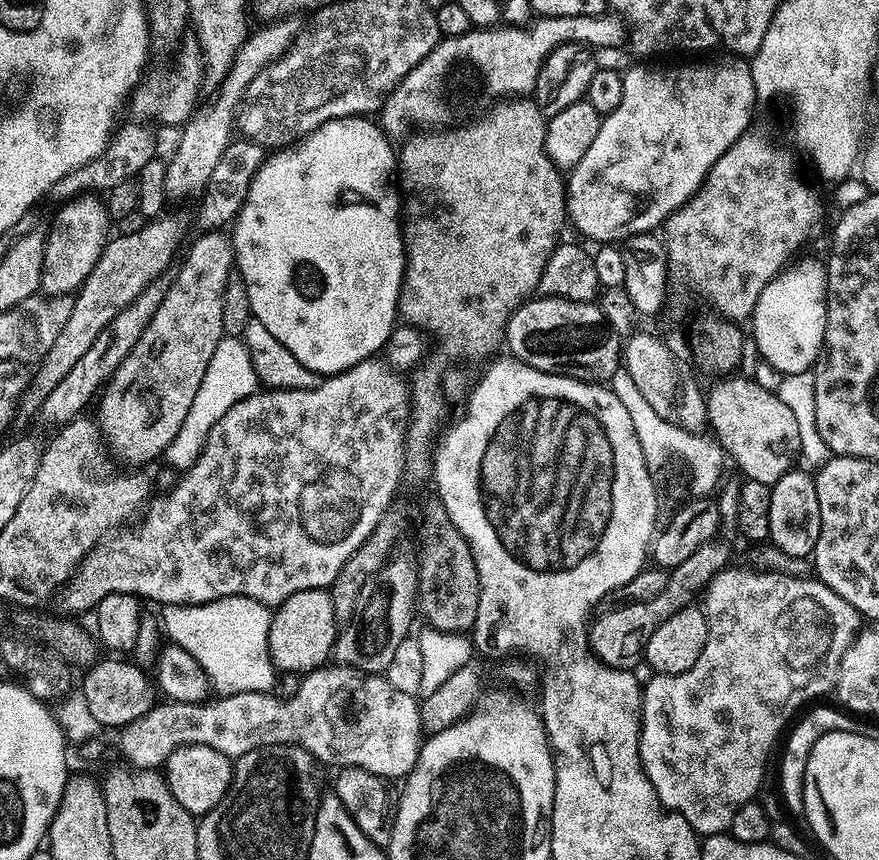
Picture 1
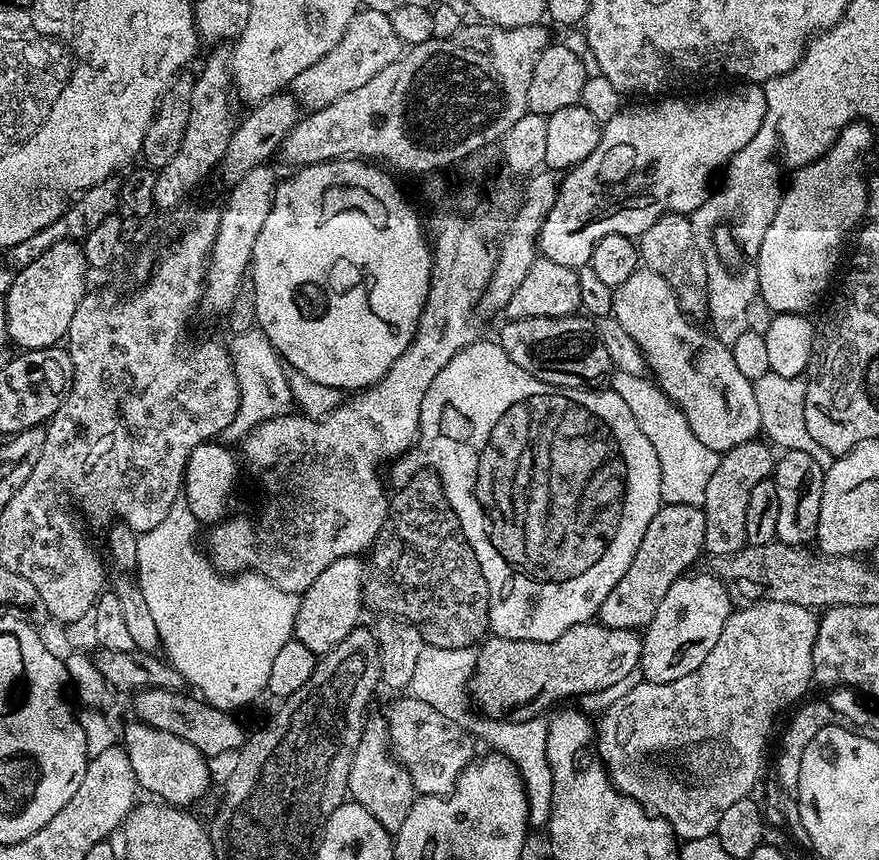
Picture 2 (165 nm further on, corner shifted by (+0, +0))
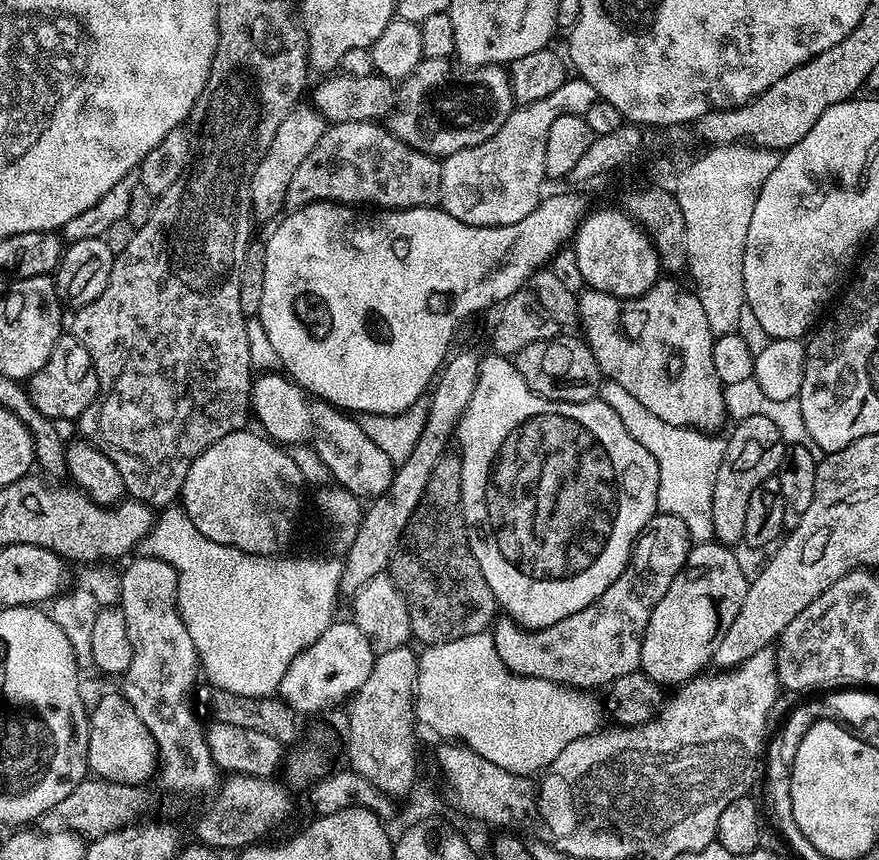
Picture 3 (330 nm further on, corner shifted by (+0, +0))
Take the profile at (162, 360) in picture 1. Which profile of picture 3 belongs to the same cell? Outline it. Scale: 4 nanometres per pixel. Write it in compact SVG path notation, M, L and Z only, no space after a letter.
M300 102L295 108L282 118L278 131L274 133L274 142L270 142L270 150L258 162L252 179L252 211L257 217L268 220L279 208L285 207L286 186L290 184L290 178L294 176L294 170L306 159L306 154L318 146L318 138L322 138L326 121L324 115L313 108L311 103Z

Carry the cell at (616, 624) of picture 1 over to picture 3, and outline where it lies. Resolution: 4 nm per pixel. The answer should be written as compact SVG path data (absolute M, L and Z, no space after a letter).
M746 418L735 427L732 437L727 437L724 457L713 488L713 537L725 546L736 546L736 543L739 545L743 541L750 494L754 494L754 489L766 482L766 478L779 472L785 449L778 426L774 426L770 418Z

